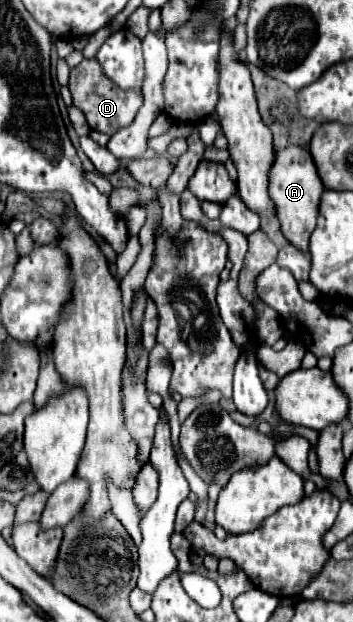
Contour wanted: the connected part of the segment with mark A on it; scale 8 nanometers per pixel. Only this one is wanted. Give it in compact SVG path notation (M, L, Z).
M290 144L284 150L278 150L274 164L270 166L270 188L268 190L270 190L270 198L276 206L276 216L280 220L282 234L296 248L308 250L308 240L310 240L310 234L314 232L316 220L318 220L320 196L324 192L322 180L316 172L310 152L302 146L296 146L296 144Z

